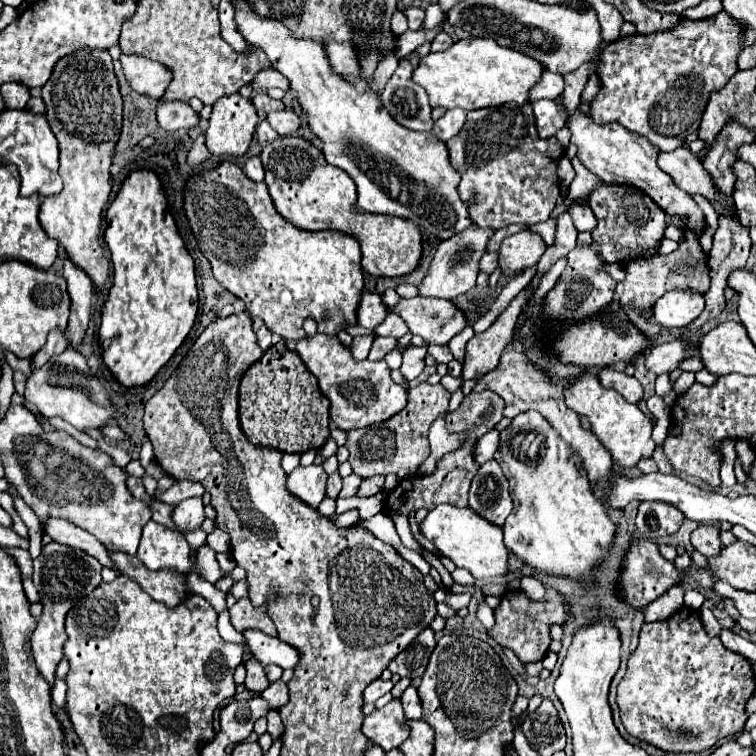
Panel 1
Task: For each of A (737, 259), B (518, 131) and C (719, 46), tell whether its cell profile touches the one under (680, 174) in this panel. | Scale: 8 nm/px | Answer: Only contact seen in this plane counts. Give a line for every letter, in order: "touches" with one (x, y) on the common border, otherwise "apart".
A: touches (729, 213)
B: apart
C: touches (672, 150)

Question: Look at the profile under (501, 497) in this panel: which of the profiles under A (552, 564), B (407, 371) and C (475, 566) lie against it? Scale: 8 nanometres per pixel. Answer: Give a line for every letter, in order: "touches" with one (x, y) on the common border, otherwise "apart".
A: touches (508, 488)
B: apart
C: touches (483, 518)

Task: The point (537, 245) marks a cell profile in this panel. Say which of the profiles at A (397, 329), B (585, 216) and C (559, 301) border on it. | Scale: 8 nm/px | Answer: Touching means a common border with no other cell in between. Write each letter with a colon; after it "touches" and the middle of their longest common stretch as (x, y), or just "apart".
A: apart
B: apart
C: apart

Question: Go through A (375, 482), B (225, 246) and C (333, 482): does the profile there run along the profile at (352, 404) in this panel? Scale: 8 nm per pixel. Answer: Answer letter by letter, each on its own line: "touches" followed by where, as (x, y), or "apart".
A: apart
B: touches (326, 333)
C: apart

